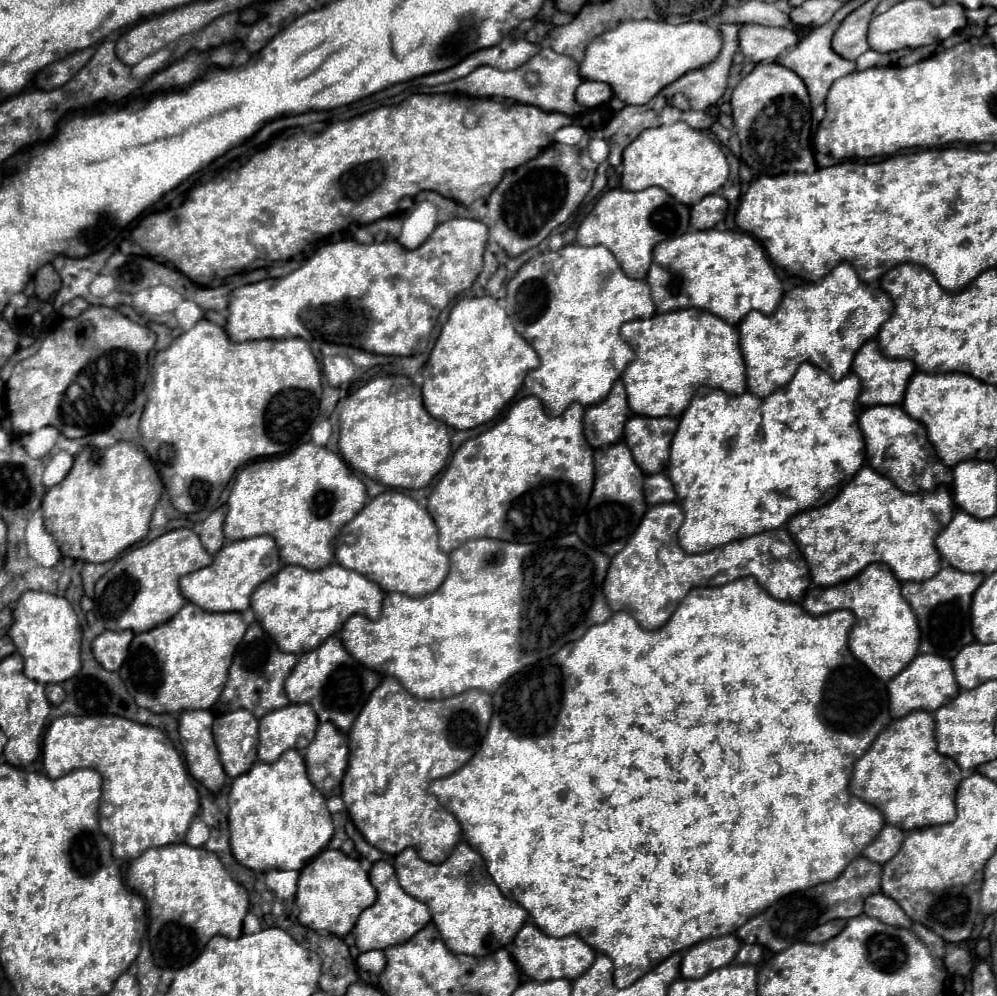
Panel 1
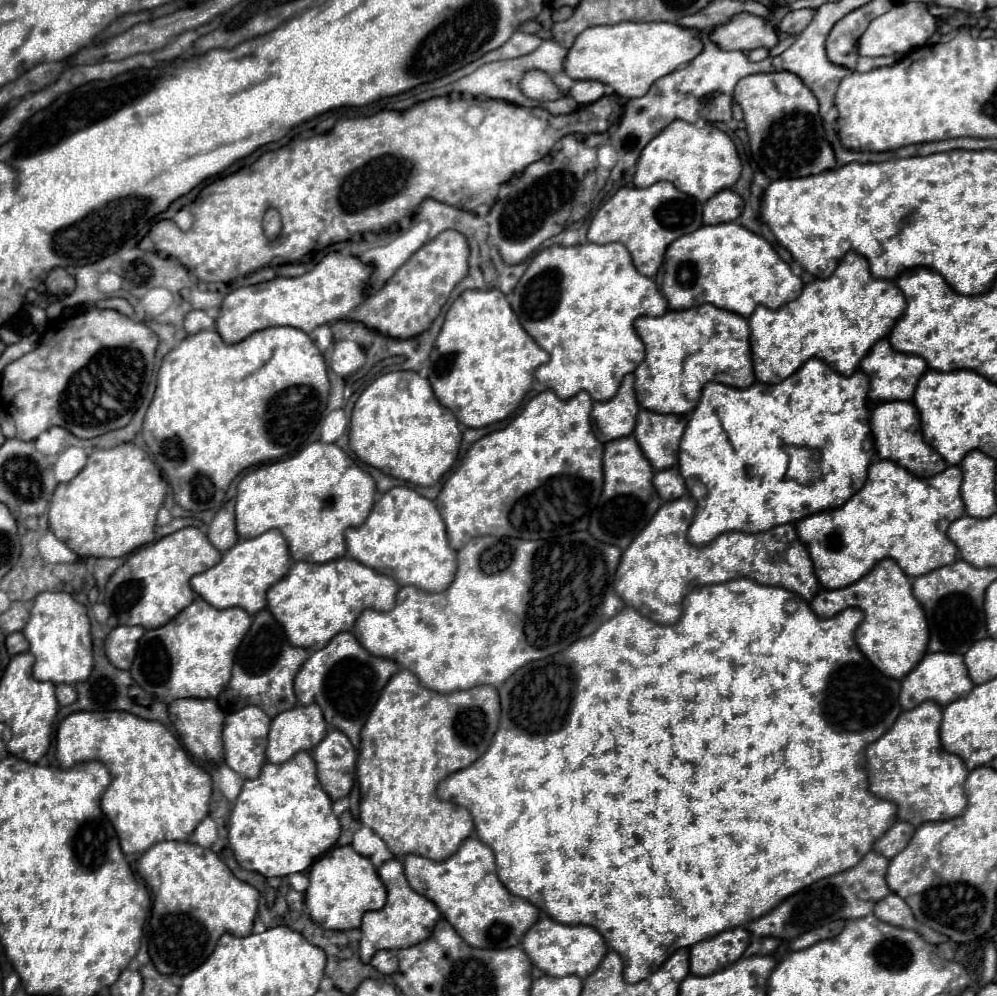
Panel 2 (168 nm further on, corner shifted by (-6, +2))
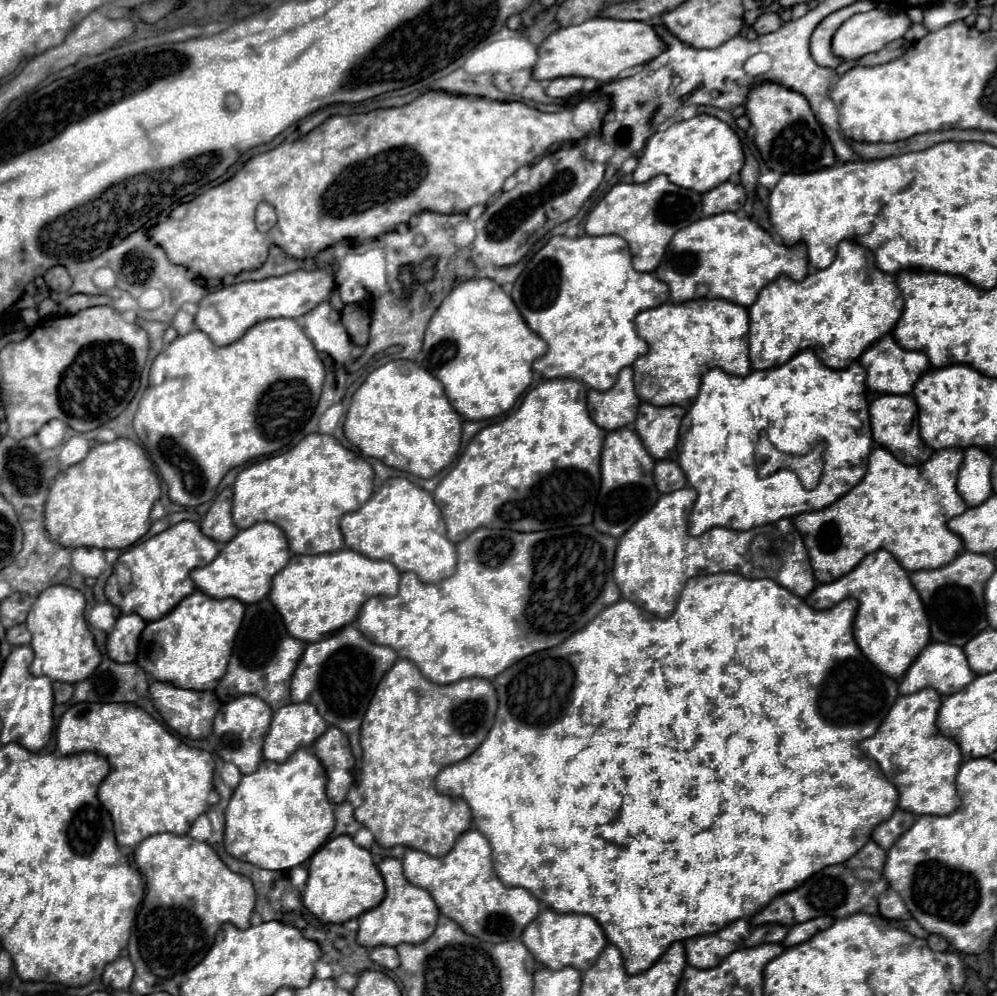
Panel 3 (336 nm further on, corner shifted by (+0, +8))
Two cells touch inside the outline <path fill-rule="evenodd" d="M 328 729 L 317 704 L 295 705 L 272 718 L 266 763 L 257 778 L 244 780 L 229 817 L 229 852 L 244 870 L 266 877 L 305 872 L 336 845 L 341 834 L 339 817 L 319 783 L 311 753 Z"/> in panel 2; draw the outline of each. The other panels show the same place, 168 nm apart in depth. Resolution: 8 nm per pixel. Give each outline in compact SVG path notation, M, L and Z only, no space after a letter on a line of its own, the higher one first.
M317 704L295 705L272 718L265 751L266 761L282 764L290 760L297 752L313 751L317 744L325 738L329 727L320 706Z
M310 751L297 752L282 764L266 761L255 779L244 780L228 823L229 852L244 870L286 877L305 872L340 838L339 817L325 793Z

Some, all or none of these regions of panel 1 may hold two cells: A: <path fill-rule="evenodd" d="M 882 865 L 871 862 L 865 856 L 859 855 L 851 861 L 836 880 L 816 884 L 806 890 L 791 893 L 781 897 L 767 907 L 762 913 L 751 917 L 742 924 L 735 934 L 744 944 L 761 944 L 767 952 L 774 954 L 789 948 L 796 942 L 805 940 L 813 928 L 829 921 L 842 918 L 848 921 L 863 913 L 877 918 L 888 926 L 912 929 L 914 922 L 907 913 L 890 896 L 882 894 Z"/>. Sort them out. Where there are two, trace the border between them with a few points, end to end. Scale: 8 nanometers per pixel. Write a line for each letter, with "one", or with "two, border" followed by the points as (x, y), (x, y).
A: two, border (881, 893), (872, 894), (863, 903), (864, 912)

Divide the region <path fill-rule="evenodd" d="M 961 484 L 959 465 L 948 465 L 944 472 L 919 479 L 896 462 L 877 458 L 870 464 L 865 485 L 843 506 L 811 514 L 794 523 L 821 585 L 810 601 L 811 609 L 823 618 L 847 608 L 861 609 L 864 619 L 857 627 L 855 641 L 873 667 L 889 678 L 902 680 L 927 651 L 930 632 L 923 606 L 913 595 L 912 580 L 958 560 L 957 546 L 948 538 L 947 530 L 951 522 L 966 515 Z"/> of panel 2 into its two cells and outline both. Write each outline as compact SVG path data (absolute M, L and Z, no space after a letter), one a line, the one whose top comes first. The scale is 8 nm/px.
M880 458L872 461L865 485L843 506L811 514L794 523L797 537L806 546L813 561L814 572L821 587L835 590L854 584L885 558L893 558L910 580L956 562L959 558L958 549L948 538L947 530L951 522L966 515L960 493L961 484L962 472L959 465L948 465L944 472L934 474L931 478L919 479L896 462Z
M893 558L881 560L866 576L845 588L828 590L821 587L811 599L810 607L823 618L847 608L861 609L864 619L857 627L855 641L861 653L884 676L900 681L925 656L930 638L925 612L913 595L912 580Z

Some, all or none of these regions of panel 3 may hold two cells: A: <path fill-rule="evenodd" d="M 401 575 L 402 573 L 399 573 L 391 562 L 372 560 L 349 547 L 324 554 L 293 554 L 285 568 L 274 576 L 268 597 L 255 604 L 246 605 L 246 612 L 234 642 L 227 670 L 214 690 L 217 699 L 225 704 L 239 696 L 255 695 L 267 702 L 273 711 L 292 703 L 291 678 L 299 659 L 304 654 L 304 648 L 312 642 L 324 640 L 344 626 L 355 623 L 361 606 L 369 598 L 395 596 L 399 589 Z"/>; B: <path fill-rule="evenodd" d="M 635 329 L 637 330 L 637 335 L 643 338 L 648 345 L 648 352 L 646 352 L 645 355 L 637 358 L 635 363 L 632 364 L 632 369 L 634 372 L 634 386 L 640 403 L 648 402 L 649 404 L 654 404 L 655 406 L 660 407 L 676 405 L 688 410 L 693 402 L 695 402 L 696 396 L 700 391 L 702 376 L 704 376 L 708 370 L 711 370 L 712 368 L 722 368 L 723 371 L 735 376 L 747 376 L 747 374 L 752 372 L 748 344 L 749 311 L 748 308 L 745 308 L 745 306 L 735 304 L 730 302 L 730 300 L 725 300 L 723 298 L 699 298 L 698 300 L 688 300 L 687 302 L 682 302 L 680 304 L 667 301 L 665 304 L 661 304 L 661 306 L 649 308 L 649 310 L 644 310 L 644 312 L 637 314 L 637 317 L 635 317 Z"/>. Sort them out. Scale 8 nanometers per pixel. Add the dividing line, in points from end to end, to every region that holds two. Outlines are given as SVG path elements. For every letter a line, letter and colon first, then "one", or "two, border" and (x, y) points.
A: two, border (268, 597), (281, 616), (286, 630), (292, 636), (307, 644)
B: one

